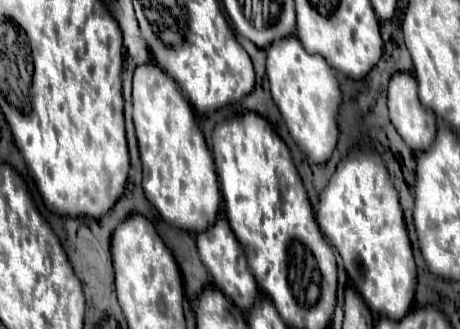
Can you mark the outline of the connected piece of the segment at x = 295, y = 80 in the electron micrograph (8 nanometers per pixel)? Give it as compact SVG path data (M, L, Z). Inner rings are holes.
M287 36L267 48L267 78L271 98L299 150L313 164L327 164L337 146L341 108L341 88L331 66L323 60L323 56L307 54L295 36Z

